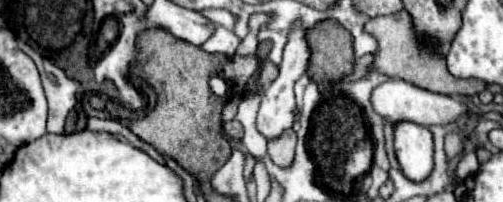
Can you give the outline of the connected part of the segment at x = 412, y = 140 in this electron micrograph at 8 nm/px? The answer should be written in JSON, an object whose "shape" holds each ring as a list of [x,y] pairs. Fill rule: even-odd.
{"shape":[[[398,122],[394,128],[394,150],[406,178],[420,182],[432,172],[432,134],[426,126]]]}

